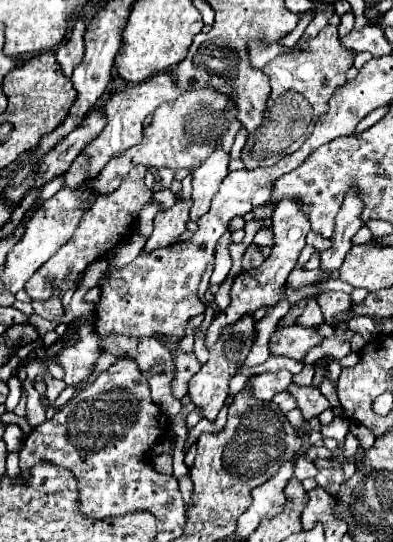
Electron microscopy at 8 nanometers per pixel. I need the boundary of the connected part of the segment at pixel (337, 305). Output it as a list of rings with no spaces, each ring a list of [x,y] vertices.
[[[327,291],[327,293],[321,293],[317,297],[317,303],[321,305],[321,311],[325,315],[325,321],[331,323],[331,319],[337,313],[347,311],[353,305],[353,299],[351,299],[351,295],[343,293],[343,291]]]

